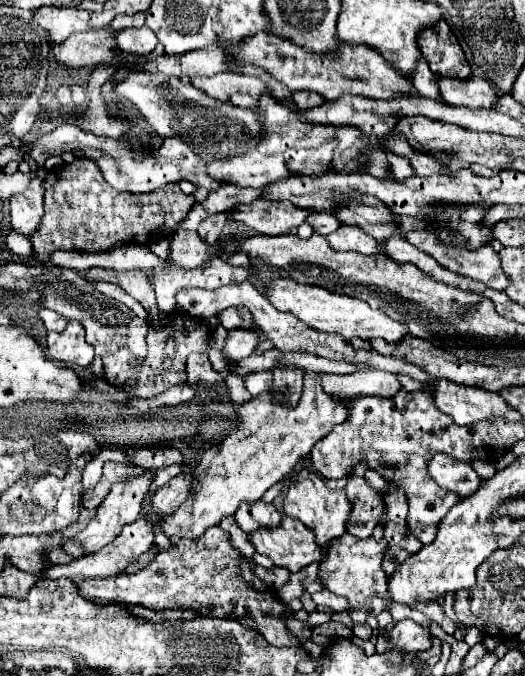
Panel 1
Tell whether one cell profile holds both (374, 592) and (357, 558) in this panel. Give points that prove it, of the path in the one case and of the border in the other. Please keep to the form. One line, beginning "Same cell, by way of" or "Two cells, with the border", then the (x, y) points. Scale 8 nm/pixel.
Same cell, by way of (370, 592)

